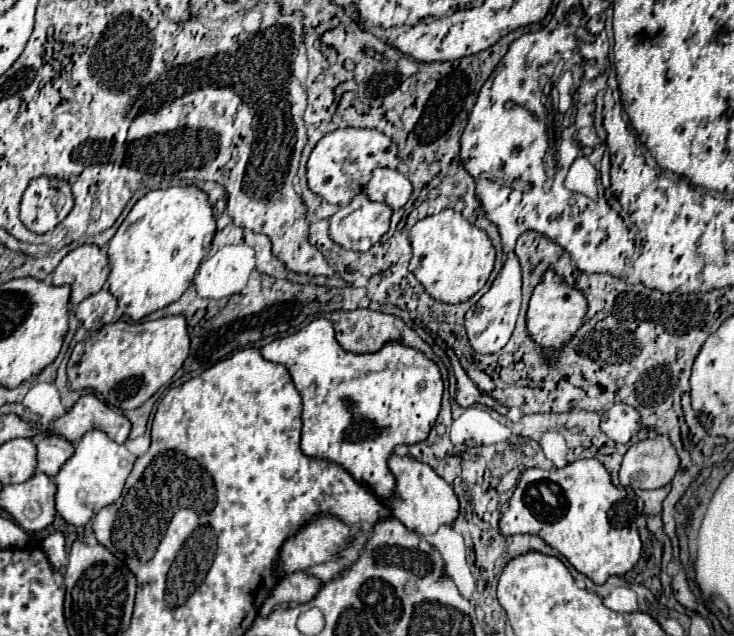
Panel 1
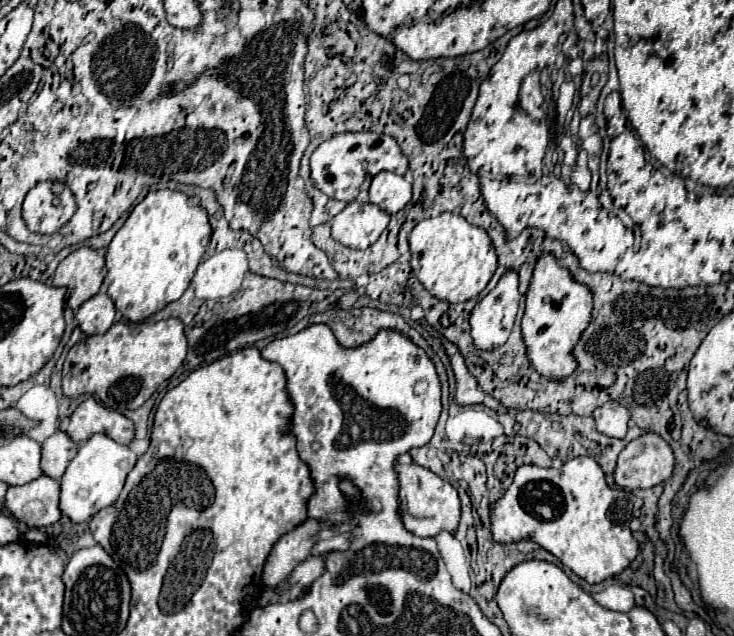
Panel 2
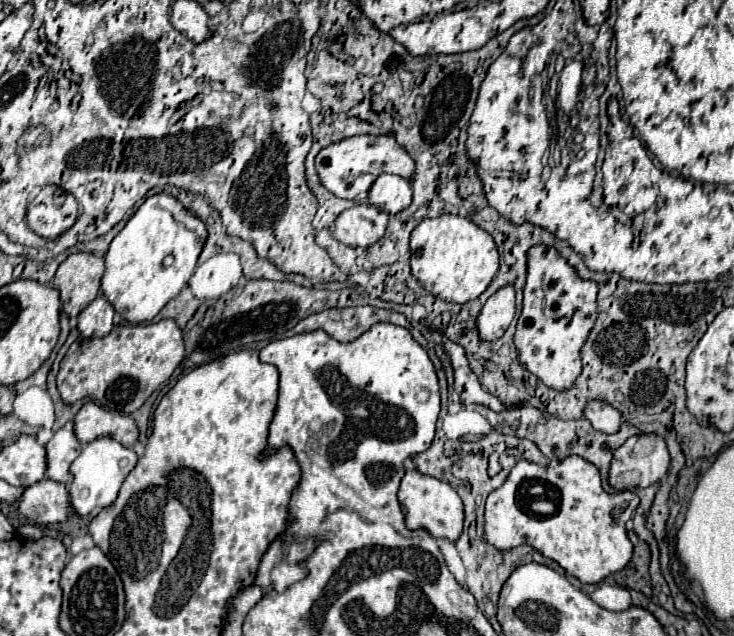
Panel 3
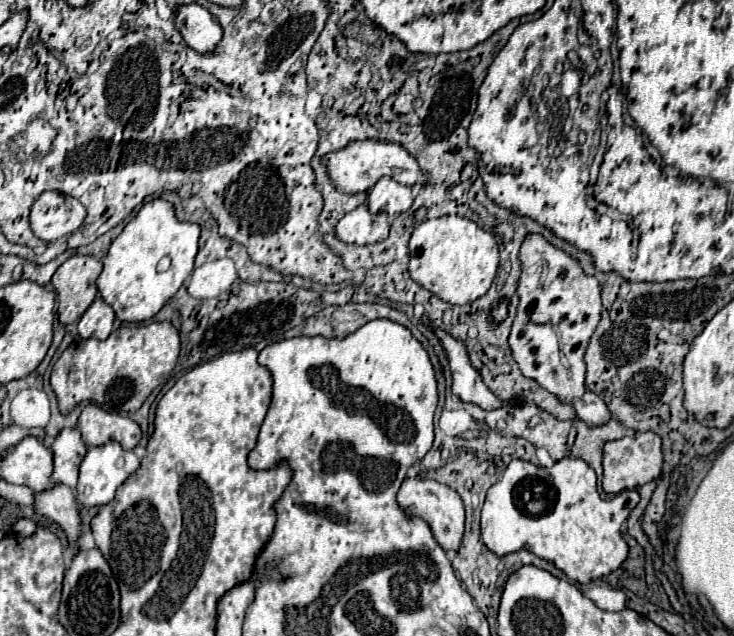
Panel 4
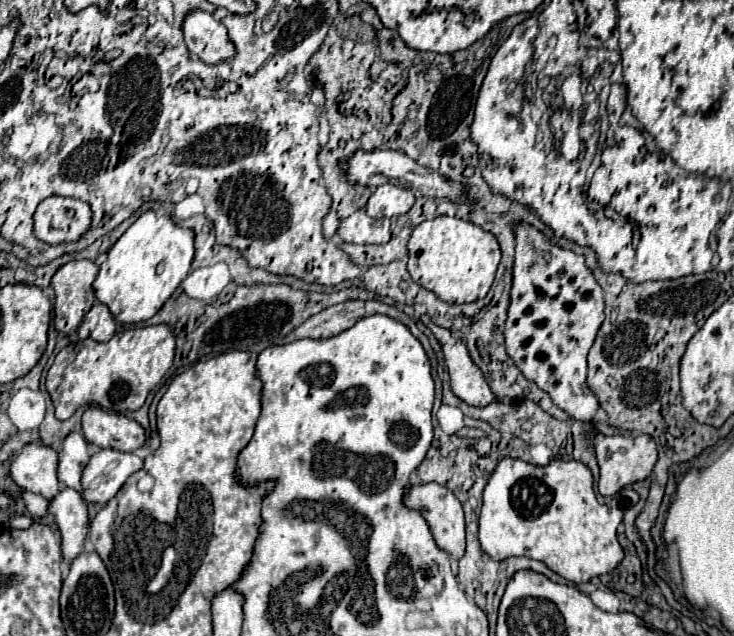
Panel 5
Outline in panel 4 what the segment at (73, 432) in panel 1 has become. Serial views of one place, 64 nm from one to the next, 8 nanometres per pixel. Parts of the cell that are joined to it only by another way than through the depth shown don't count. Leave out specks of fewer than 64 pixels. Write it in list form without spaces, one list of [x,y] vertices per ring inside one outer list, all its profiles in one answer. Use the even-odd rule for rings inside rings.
[[[88,404],[82,410],[78,426],[86,446],[102,446],[108,442],[118,442],[124,450],[132,450],[140,444],[142,438],[142,430],[132,418],[110,414],[96,404]]]

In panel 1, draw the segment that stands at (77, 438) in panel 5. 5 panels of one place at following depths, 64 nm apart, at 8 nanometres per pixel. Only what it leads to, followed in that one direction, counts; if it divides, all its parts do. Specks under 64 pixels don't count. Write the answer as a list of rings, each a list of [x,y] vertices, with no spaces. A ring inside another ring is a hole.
[[[48,436],[42,442],[36,444],[38,448],[38,472],[44,472],[46,476],[54,478],[62,464],[74,454],[74,444],[70,444],[66,438],[62,436]]]

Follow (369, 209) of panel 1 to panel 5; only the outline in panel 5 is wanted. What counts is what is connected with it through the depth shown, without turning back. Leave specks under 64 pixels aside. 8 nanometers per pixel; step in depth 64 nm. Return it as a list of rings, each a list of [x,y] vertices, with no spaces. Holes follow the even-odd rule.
[[[358,210],[340,224],[338,236],[342,238],[342,242],[382,244],[390,240],[392,228],[390,220],[374,220],[366,214],[366,210]]]

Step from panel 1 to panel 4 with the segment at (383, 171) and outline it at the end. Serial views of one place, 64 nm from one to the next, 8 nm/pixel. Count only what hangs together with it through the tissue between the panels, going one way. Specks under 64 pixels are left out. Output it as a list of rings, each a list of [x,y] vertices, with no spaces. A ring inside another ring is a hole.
[[[390,178],[378,180],[378,184],[370,190],[368,200],[366,200],[368,210],[372,214],[384,212],[388,216],[398,216],[402,212],[408,212],[412,202],[414,202],[412,188],[402,186]]]

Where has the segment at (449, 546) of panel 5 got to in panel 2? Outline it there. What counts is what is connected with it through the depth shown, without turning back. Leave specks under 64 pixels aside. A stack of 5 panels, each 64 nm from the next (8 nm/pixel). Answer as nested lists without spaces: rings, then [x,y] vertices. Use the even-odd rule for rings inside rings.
[[[414,462],[410,466],[396,464],[396,468],[400,478],[400,510],[406,530],[418,536],[436,536],[444,530],[454,534],[460,522],[460,498],[456,488],[432,474],[428,468],[422,468]]]

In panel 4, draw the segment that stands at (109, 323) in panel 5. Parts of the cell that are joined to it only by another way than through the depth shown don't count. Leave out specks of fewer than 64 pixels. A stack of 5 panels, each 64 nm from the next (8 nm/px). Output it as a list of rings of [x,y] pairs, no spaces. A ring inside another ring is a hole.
[[[96,298],[78,322],[80,338],[94,336],[98,340],[106,340],[112,328],[114,328],[114,310],[102,298]]]

